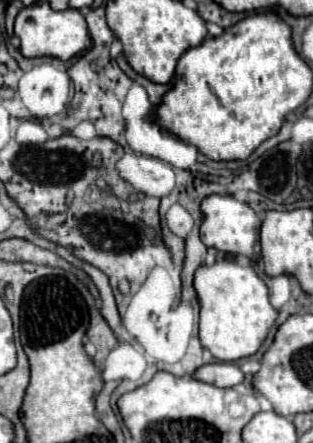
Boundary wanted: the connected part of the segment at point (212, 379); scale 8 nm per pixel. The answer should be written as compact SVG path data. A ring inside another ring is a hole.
M212 363L212 365L204 365L192 377L198 379L198 381L216 385L216 387L234 387L234 385L244 383L244 373L234 363Z

